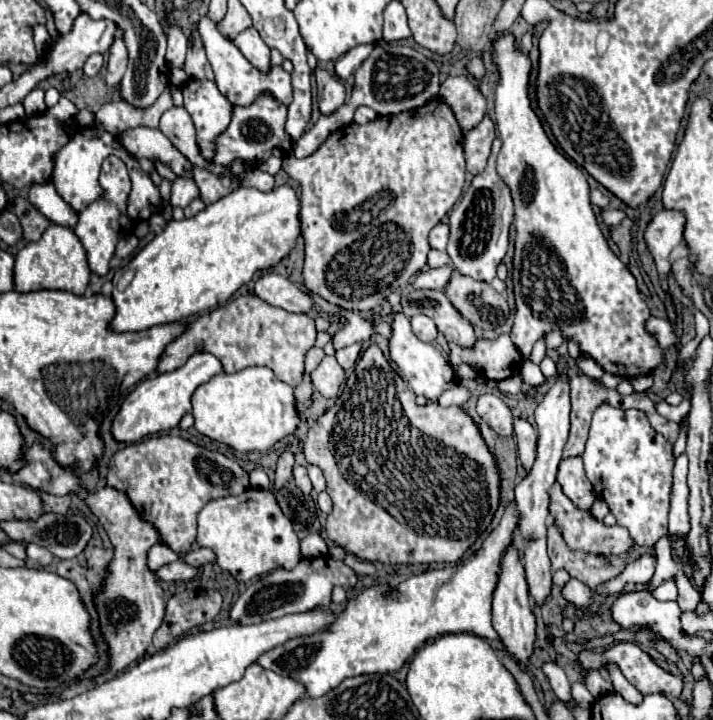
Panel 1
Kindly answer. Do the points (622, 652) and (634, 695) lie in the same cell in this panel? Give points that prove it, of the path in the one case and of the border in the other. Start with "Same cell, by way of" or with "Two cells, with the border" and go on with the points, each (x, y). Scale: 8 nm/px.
Two cells, with the border (603, 668), (603, 665), (609, 663), (609, 661), (617, 663), (627, 681), (644, 696)

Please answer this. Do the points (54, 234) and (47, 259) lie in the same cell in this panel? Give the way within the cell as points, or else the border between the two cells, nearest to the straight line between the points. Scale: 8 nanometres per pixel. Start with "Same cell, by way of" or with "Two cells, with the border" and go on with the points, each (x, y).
Same cell, by way of (48, 235)

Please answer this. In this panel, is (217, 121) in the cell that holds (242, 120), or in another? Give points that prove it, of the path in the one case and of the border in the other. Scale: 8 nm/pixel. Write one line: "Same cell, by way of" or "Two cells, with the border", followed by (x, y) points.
Two cells, with the border (214, 162), (214, 158), (216, 157), (217, 139), (229, 128), (229, 123), (231, 123), (234, 106)

